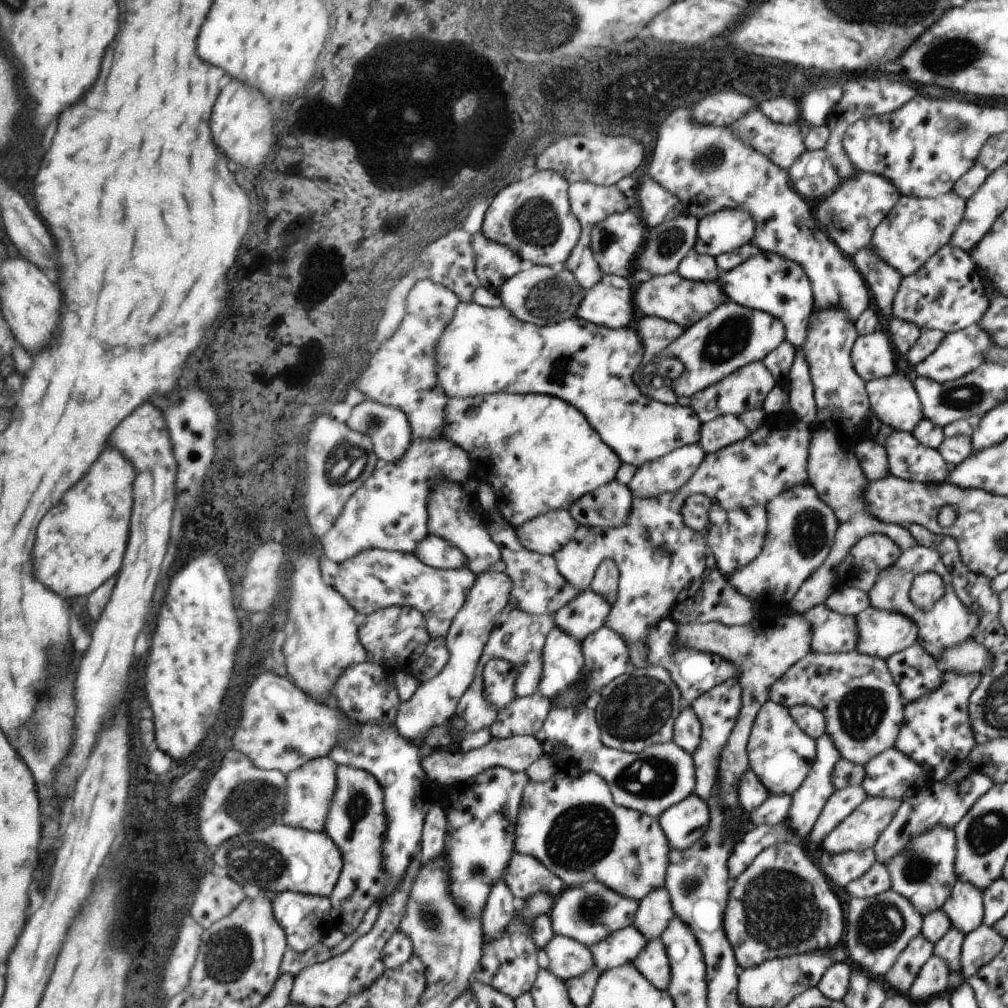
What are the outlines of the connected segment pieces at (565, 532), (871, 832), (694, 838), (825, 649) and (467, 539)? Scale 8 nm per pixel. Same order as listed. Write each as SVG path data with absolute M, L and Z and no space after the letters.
M553 510L525 522L523 526L515 526L513 530L517 532L521 546L525 546L529 552L553 556L573 540L577 524L567 510Z
M865 798L859 810L853 810L837 830L831 830L829 838L821 844L821 848L831 854L847 854L847 852L861 852L873 850L877 846L877 838L881 832L901 810L899 800L891 798Z
M693 794L693 798L685 798L685 802L677 802L677 806L665 810L657 824L669 848L689 850L689 846L701 842L709 832L709 810L705 800L699 800L697 794Z
M827 602L805 612L813 624L813 644L815 654L847 654L855 652L859 646L859 620L853 616L839 616L829 610Z
M443 482L433 488L427 500L427 530L429 536L439 536L457 546L467 556L467 568L473 570L473 574L485 574L497 560L501 560L501 552L495 550L495 542L487 530L487 514L483 512L477 498L471 496L471 492L467 494L465 488L467 486L461 482Z

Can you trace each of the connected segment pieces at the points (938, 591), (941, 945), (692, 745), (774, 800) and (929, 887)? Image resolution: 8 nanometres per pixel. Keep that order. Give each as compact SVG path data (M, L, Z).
M923 572L923 576L913 578L909 600L919 610L929 610L941 596L945 596L945 584L935 572Z
M951 926L949 934L945 934L945 938L941 938L941 942L935 942L935 954L939 958L943 958L945 962L949 962L949 966L953 968L947 992L957 990L957 986L961 986L961 982L965 982L963 972L961 972L961 950L963 950L963 942L965 942L965 932L957 930L955 926Z
M691 706L681 708L671 728L673 728L673 744L677 744L681 750L689 754L695 754L697 746L701 746L701 726Z
M775 794L769 796L769 800L763 806L757 806L757 810L751 810L747 814L749 826L777 826L781 822L787 822L789 810L793 808L793 798L787 794Z
M937 824L931 830L925 830L923 834L909 838L905 848L897 852L893 858L889 858L885 866L889 868L891 876L891 890L899 896L905 896L905 900L909 900L909 904L913 904L913 908L917 908L921 916L937 908L943 908L953 884L957 882L957 838L953 828Z

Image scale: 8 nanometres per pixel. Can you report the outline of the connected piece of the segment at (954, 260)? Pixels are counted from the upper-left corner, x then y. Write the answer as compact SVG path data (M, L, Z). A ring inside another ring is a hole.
M945 244L919 270L915 270L911 276L901 278L901 284L893 298L891 316L917 324L921 332L941 330L945 334L951 334L971 324L979 324L987 306L989 304L981 286L981 276L969 258L969 252Z

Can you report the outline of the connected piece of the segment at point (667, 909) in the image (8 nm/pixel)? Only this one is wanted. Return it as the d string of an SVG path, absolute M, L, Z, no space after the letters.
M661 886L661 888L651 890L647 896L639 900L639 910L637 910L633 926L639 932L643 932L647 940L653 940L661 936L671 916L673 912L671 912L671 902L669 902L669 892L665 890L665 886Z

